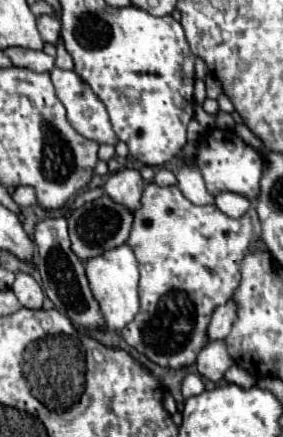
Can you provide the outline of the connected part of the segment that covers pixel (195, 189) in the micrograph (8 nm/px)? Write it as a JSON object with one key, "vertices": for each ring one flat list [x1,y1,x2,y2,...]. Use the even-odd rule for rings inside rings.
{"vertices":[[182,165,178,173,178,189,184,193,186,199,190,199,194,205,210,205,214,203,214,197,206,191,204,179,198,173,196,167]]}

